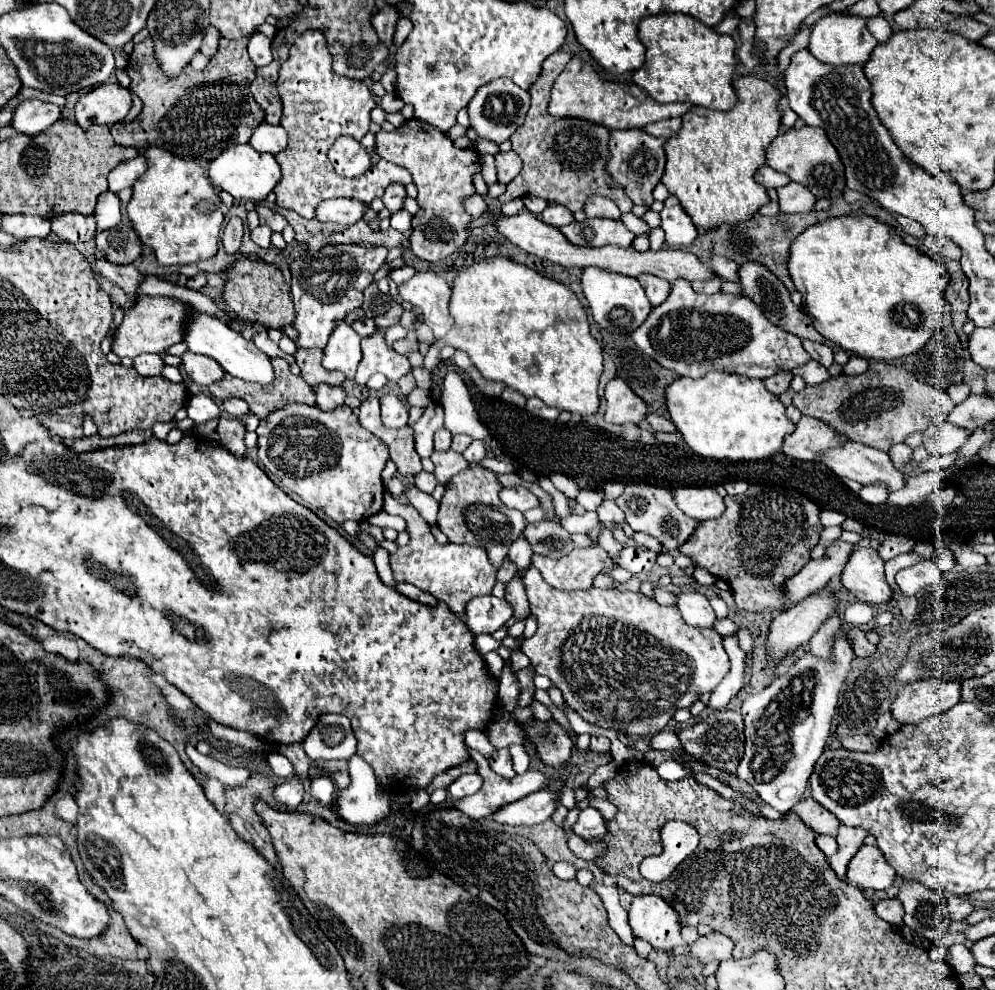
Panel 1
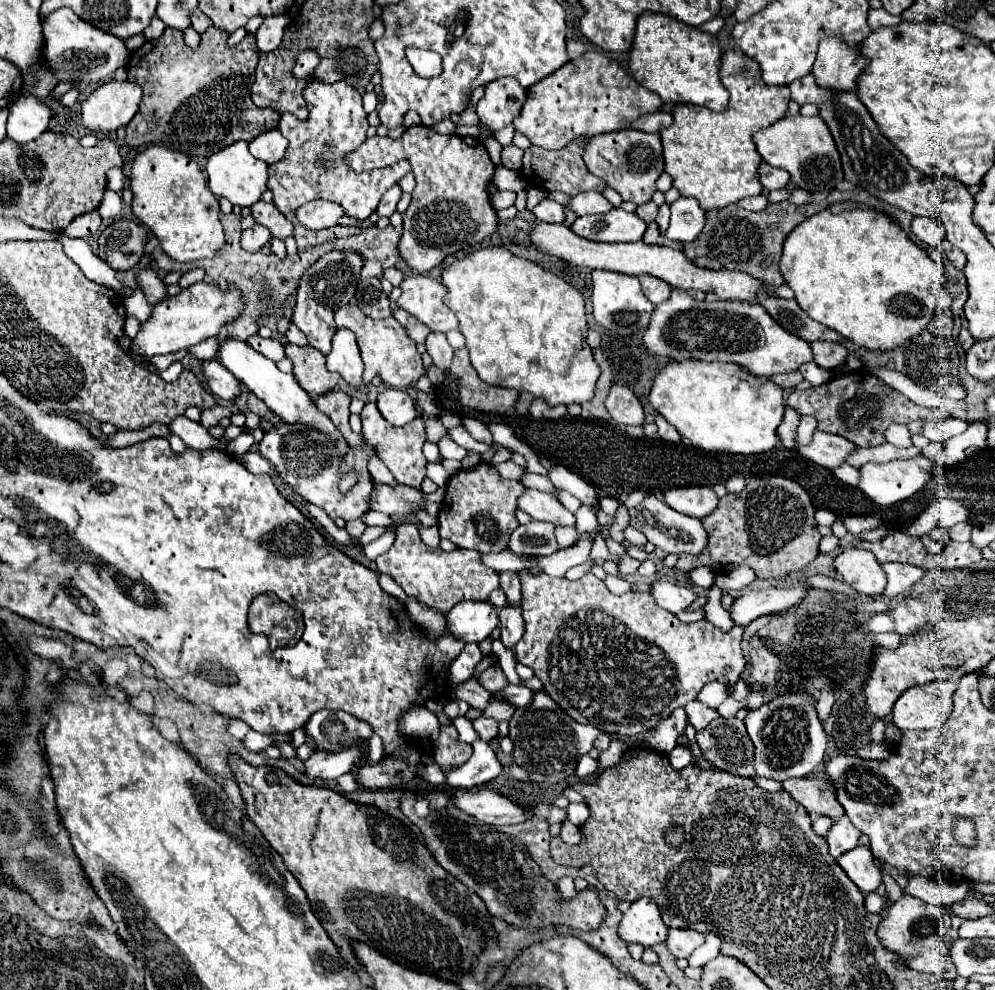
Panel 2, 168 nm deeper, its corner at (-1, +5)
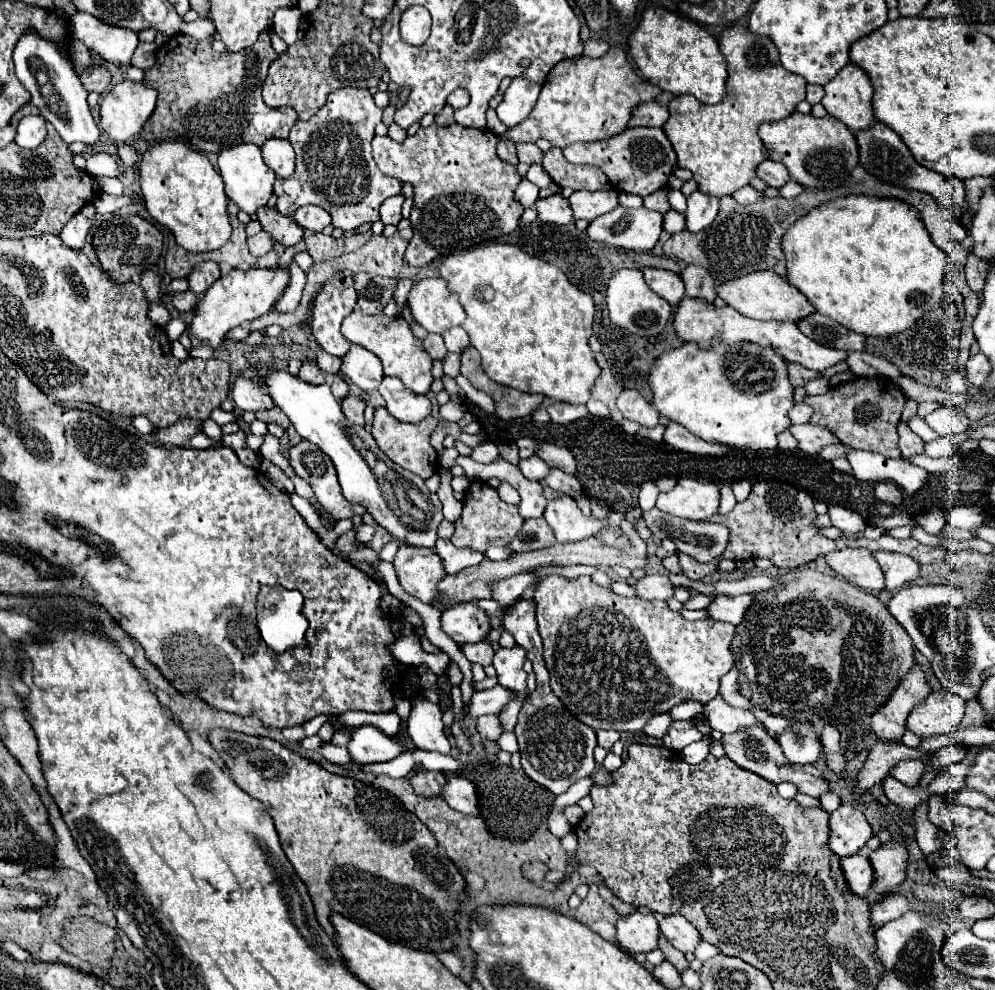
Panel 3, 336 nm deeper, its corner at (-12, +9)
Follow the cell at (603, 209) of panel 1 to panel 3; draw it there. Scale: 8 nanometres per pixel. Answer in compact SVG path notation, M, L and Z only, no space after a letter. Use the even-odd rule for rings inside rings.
M574 191L570 195L570 207L574 213L574 219L586 219L594 221L596 217L612 211L618 207L618 191Z

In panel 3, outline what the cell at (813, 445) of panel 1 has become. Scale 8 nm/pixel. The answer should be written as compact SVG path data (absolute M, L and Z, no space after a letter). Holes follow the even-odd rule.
M798 403L790 409L788 417L790 417L792 423L808 423L810 417L812 417L812 407L808 407L806 403Z

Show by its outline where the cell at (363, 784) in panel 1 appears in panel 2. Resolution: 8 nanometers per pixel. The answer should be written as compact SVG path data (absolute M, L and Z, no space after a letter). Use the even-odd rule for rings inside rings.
M373 735L367 741L367 755L365 755L365 765L377 765L383 759L383 741L381 737Z

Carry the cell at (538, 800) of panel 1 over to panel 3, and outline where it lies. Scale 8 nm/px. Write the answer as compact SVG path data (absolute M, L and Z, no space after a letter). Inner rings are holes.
M450 775L446 777L446 787L440 791L440 797L456 811L466 813L466 815L480 815L478 809L478 795L474 783L460 775Z

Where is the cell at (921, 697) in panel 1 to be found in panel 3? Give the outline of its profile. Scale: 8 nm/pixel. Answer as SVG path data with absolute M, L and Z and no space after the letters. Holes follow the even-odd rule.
M940 689L936 693L930 693L926 701L918 705L912 715L908 715L906 727L920 739L946 735L960 725L962 715L964 701L958 695Z

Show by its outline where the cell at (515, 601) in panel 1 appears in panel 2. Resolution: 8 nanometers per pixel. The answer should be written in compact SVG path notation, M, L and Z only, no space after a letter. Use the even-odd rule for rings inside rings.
M521 603L519 605L503 605L503 609L499 611L499 621L501 621L501 641L503 641L503 645L513 649L515 643L525 633Z

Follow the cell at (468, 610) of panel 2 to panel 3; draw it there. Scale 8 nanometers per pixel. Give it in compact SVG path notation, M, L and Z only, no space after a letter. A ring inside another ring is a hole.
M458 603L450 609L444 609L440 627L458 645L484 641L490 631L488 615L480 607L476 607L476 603Z

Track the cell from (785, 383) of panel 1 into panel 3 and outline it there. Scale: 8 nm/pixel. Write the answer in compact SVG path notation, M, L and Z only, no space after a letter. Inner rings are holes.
M788 363L788 375L790 375L790 383L794 387L804 387L808 381L812 381L812 379L818 377L816 371L806 369L802 365L796 365L796 363Z

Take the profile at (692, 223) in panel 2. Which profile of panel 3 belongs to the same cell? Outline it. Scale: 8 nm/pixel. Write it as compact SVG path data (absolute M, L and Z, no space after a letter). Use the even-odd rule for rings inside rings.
M694 191L688 195L688 211L686 215L686 229L692 233L702 231L708 227L718 215L718 197L706 195L702 191Z

